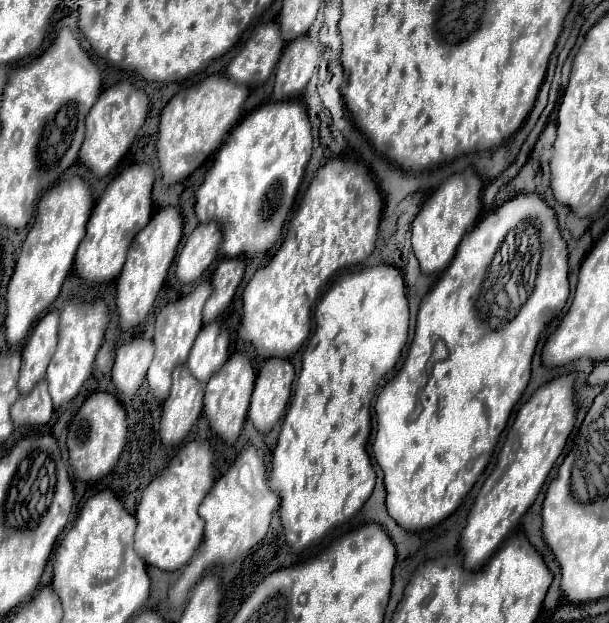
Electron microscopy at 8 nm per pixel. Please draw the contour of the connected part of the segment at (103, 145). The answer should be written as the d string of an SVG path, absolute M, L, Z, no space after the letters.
M119 82L119 84L111 86L111 88L107 88L99 96L99 100L95 102L95 106L91 108L91 112L87 116L85 140L83 140L83 146L81 146L81 152L79 152L79 160L97 178L103 178L111 170L115 170L115 166L119 164L123 154L129 150L129 146L133 144L139 128L145 122L147 104L149 104L147 96L129 82Z

